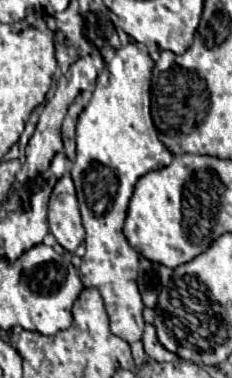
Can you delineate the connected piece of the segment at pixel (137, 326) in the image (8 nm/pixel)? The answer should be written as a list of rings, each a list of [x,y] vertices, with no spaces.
[[[130,38],[126,45],[120,45],[115,51],[114,59],[104,67],[104,71],[96,79],[94,95],[86,109],[78,117],[76,125],[76,147],[78,155],[72,167],[72,179],[78,193],[82,223],[86,229],[86,255],[80,265],[80,279],[84,287],[96,287],[106,303],[106,313],[110,317],[110,329],[114,335],[122,337],[128,343],[134,343],[142,337],[144,319],[142,309],[144,303],[138,293],[136,277],[138,277],[138,253],[128,245],[122,227],[128,211],[128,201],[132,197],[136,181],[148,171],[166,167],[172,163],[174,155],[160,143],[158,131],[152,123],[150,108],[150,86],[152,67],[155,61],[149,55],[149,48],[144,43],[138,43]]]

